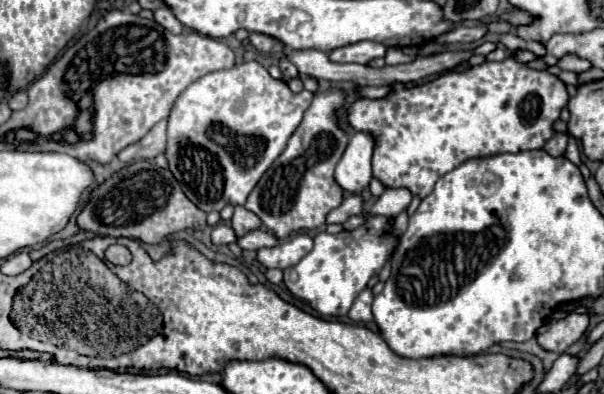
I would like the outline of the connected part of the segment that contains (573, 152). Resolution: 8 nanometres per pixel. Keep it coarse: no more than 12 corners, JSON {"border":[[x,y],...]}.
{"border":[[569,136],[565,152],[576,166],[581,165],[580,152],[573,136]]}

